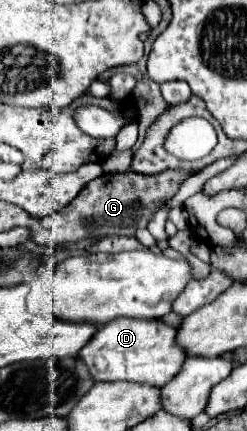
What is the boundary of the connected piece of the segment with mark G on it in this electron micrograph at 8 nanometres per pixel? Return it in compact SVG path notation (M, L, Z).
M171 170L171 172L163 172L163 174L155 174L155 176L139 176L135 172L123 172L123 174L103 174L95 180L91 180L77 196L73 202L69 202L65 208L61 208L59 212L47 216L47 218L27 218L27 230L31 232L31 240L35 240L37 244L45 244L51 246L55 242L77 242L77 240L97 240L101 236L107 234L117 234L117 236L133 236L137 228L145 228L149 216L169 198L175 196L175 192L179 190L179 186L183 184L183 180L187 178L187 174L183 174L181 170Z

